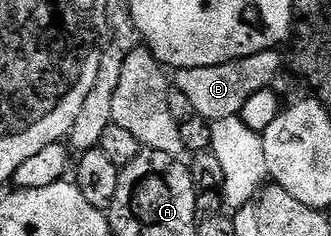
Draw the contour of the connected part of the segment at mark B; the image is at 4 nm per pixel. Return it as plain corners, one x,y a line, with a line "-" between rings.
268,49
259,51
255,55
247,55
243,59
219,63
215,67
191,67
176,70
176,92
187,95
194,114
204,117
210,123
238,116
241,108
247,103
247,99
251,99
251,95
259,95
259,91
270,88
274,84
272,81
280,75
281,57
279,54
277,49

